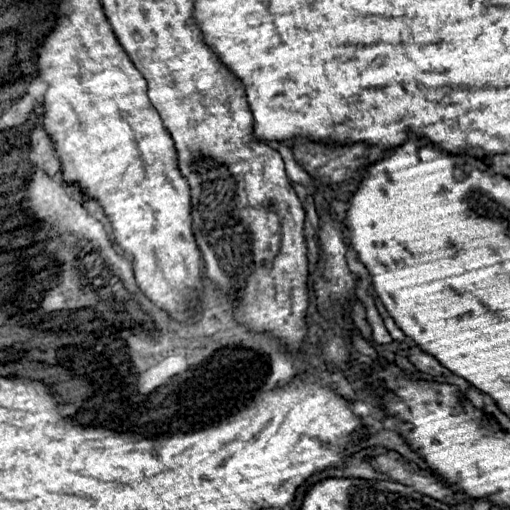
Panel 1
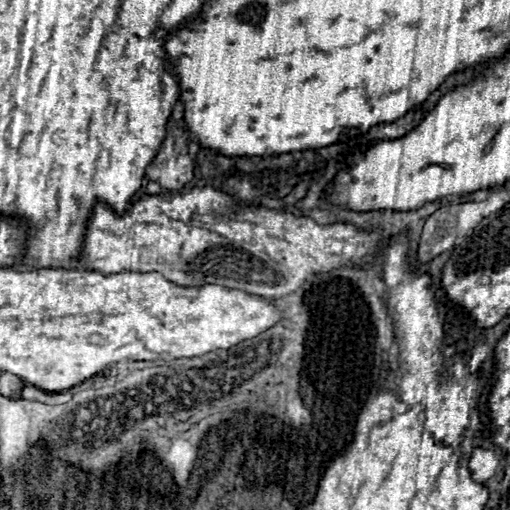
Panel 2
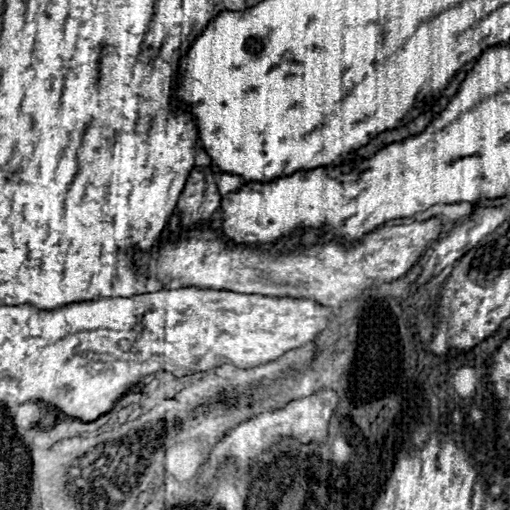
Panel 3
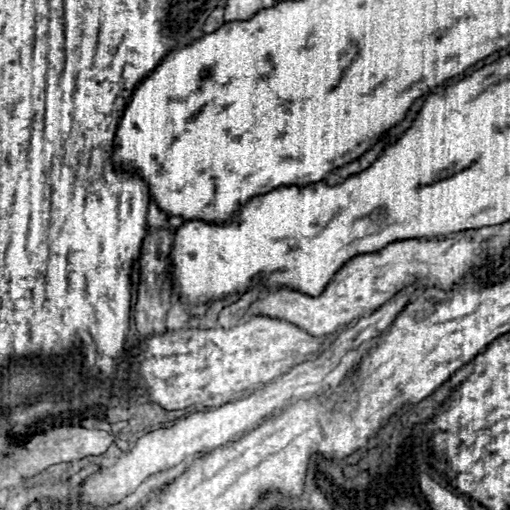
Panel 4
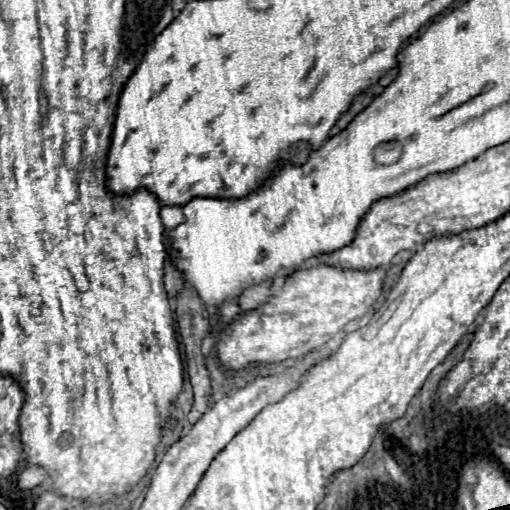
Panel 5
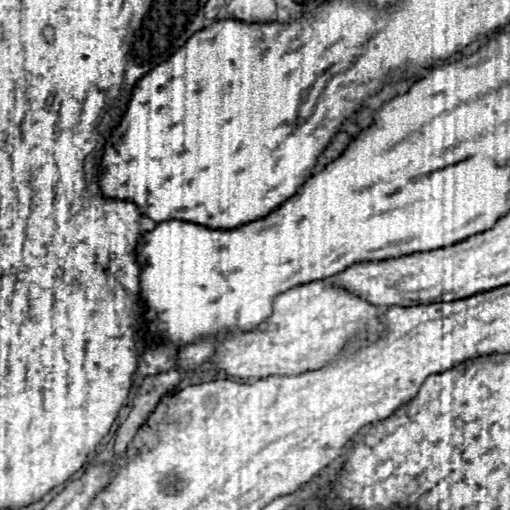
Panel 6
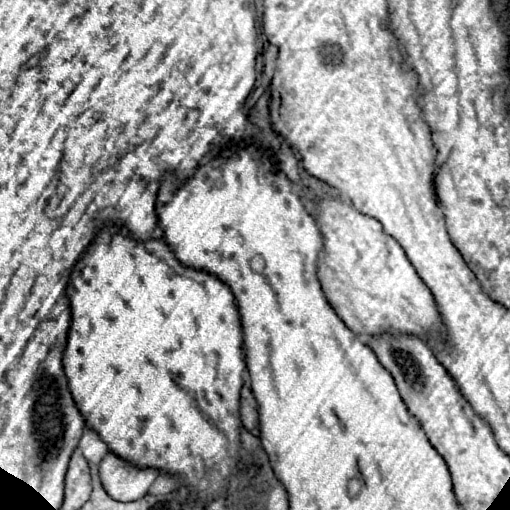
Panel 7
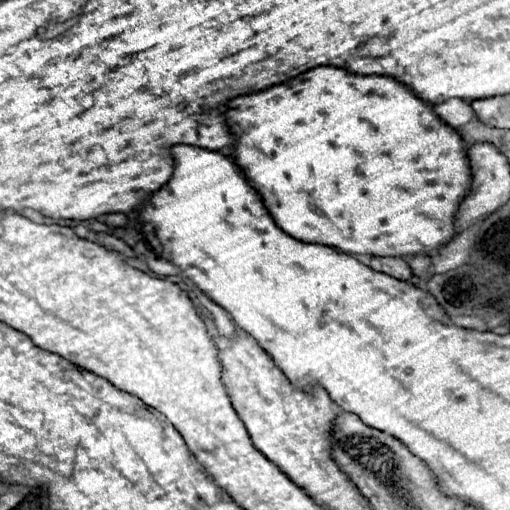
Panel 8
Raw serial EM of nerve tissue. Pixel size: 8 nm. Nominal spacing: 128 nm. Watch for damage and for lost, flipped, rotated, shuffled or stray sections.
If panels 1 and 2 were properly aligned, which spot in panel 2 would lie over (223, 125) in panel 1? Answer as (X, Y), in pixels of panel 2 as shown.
(99, 221)

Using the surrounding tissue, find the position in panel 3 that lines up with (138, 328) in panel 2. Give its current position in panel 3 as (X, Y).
(167, 346)

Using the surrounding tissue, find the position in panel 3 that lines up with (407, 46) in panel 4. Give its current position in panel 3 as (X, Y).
(442, 20)

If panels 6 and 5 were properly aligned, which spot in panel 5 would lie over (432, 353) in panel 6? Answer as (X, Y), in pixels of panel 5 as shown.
(474, 285)

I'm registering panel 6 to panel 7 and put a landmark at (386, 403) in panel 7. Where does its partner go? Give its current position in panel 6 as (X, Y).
(422, 234)

